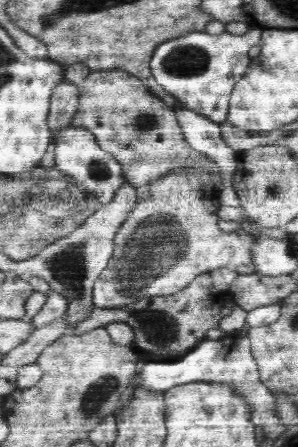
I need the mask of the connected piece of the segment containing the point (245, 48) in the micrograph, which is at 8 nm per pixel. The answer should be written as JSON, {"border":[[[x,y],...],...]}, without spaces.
{"border":[[[252,22],[245,34],[193,32],[167,41],[156,49],[150,61],[153,78],[187,108],[221,124],[227,117],[232,89],[251,63],[250,51],[260,44],[267,28]]]}

